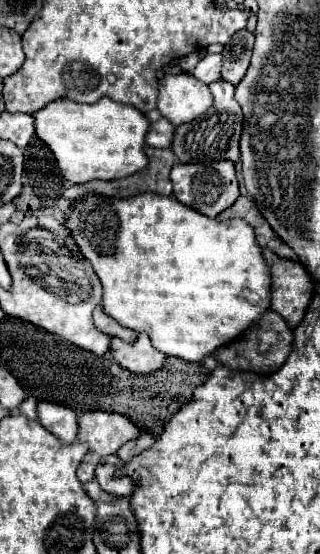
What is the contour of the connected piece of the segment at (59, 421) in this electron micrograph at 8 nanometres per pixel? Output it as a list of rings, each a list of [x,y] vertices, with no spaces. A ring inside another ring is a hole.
[[[39,402],[37,412],[43,428],[47,428],[61,442],[69,444],[77,440],[77,416],[73,410],[51,402]]]

